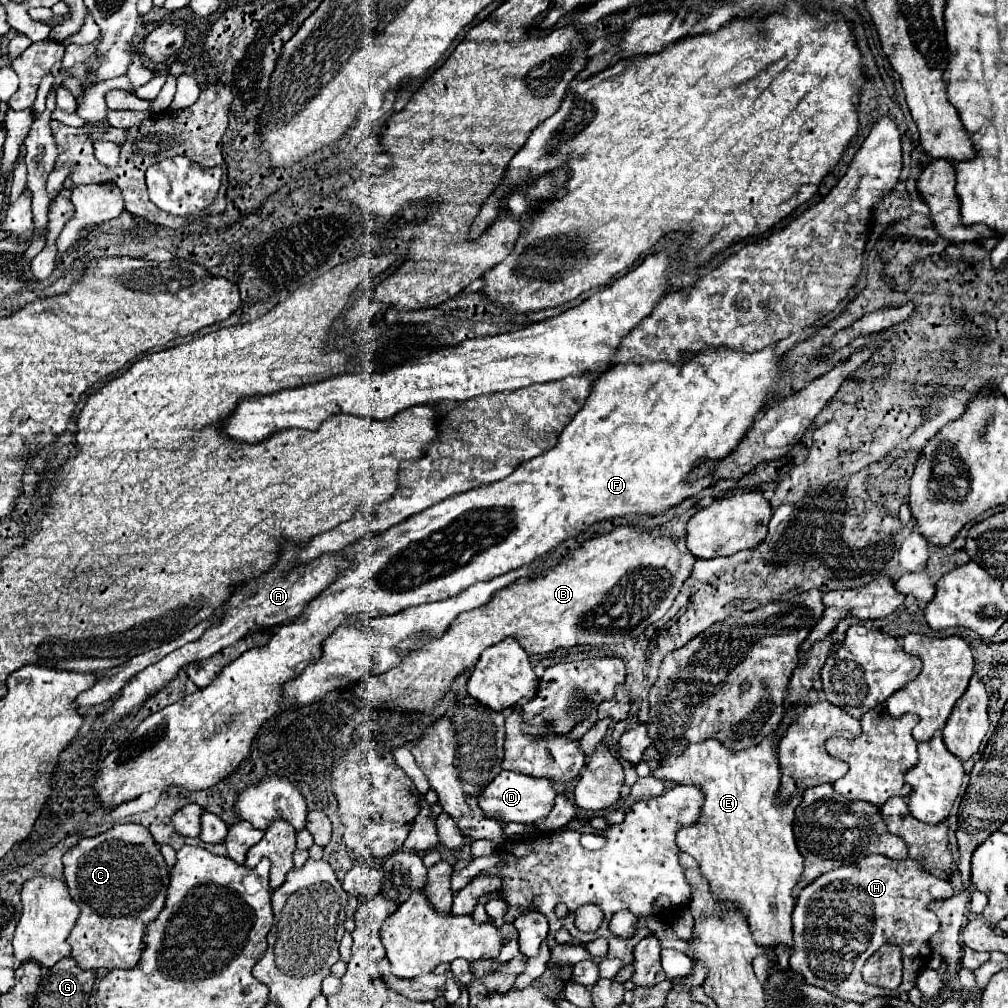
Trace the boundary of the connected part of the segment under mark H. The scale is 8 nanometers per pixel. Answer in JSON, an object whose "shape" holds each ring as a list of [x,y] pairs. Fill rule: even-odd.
{"shape":[[[865,856],[855,866],[841,866],[837,870],[825,872],[807,884],[799,896],[793,910],[793,938],[795,946],[791,950],[789,966],[793,972],[801,974],[811,986],[825,988],[833,992],[841,1000],[865,1002],[873,996],[899,996],[901,992],[909,992],[915,986],[917,976],[927,968],[931,958],[929,940],[939,930],[937,916],[929,910],[929,902],[951,898],[953,886],[947,880],[941,880],[929,872],[925,872],[915,860],[889,860],[885,856]],[[883,944],[895,944],[903,948],[903,984],[897,990],[873,988],[863,982],[861,968],[865,960],[877,952]]]}

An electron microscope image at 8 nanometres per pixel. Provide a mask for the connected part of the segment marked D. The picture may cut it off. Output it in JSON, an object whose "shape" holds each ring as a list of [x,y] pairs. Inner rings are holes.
{"shape":[[[501,770],[499,776],[493,780],[493,784],[489,784],[489,788],[485,788],[485,792],[481,794],[479,804],[489,818],[503,818],[503,822],[533,824],[541,818],[547,818],[547,814],[555,806],[555,796],[557,792],[553,784],[545,778],[531,778],[525,774]]]}

